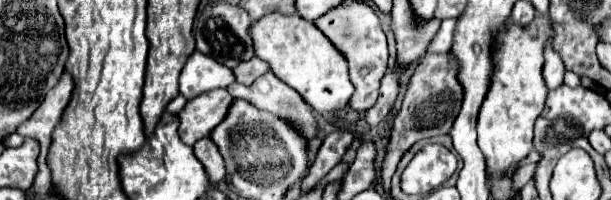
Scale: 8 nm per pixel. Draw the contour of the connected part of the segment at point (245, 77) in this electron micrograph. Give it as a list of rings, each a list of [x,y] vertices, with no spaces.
[[[252,58],[248,62],[242,62],[234,68],[234,76],[236,76],[236,82],[240,84],[252,84],[258,76],[270,72],[270,66],[266,66],[266,62],[262,62],[260,58]]]

